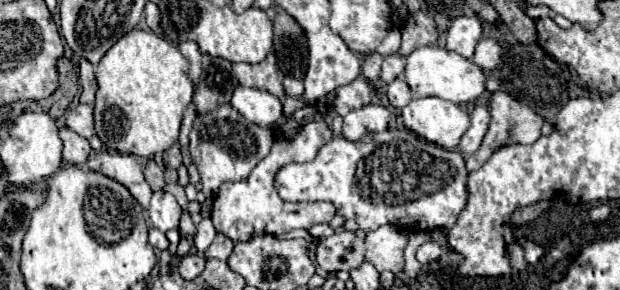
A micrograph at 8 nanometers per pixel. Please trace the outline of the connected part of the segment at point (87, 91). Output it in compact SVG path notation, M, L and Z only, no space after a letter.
M80 60L80 82L82 82L80 102L94 104L94 94L98 86L96 86L96 76L94 76L94 66L88 64L88 60Z

